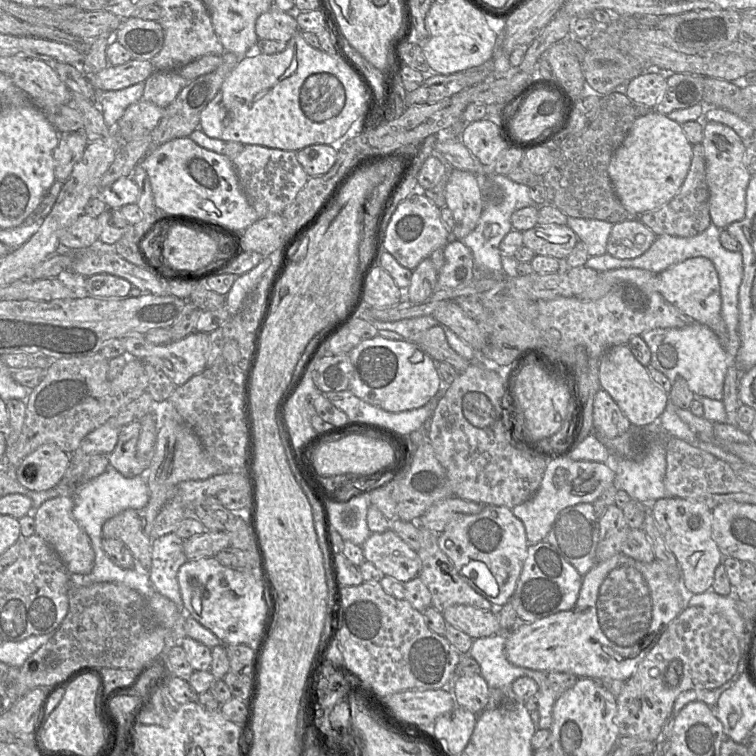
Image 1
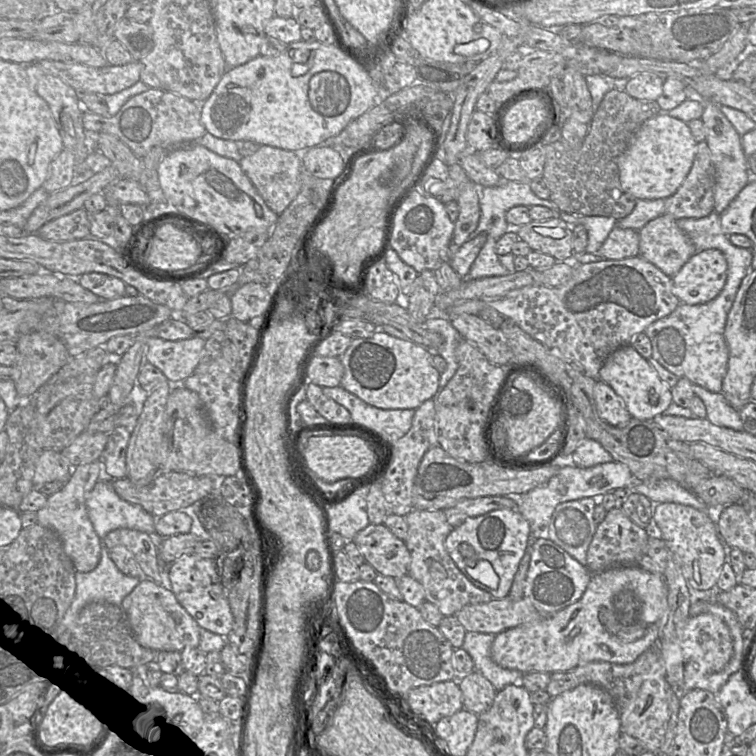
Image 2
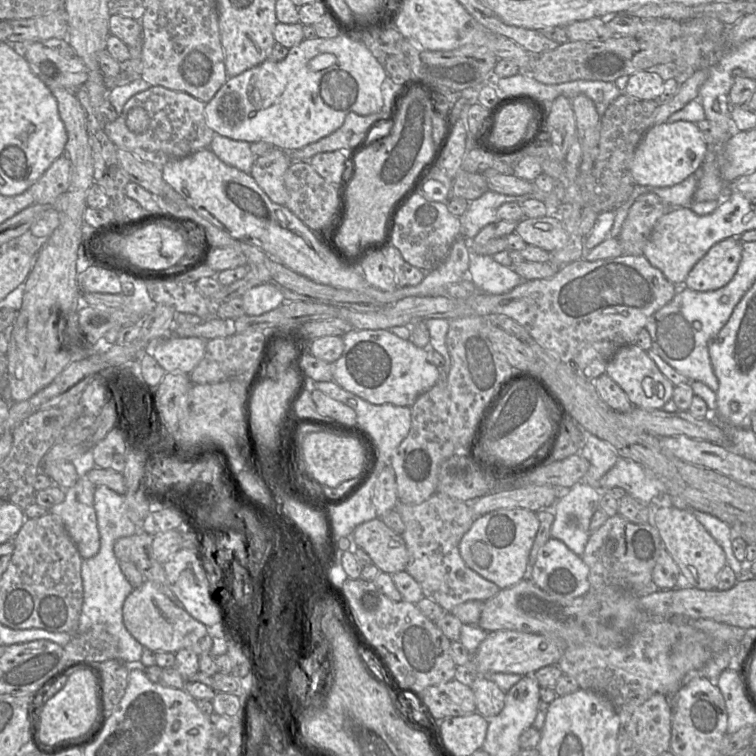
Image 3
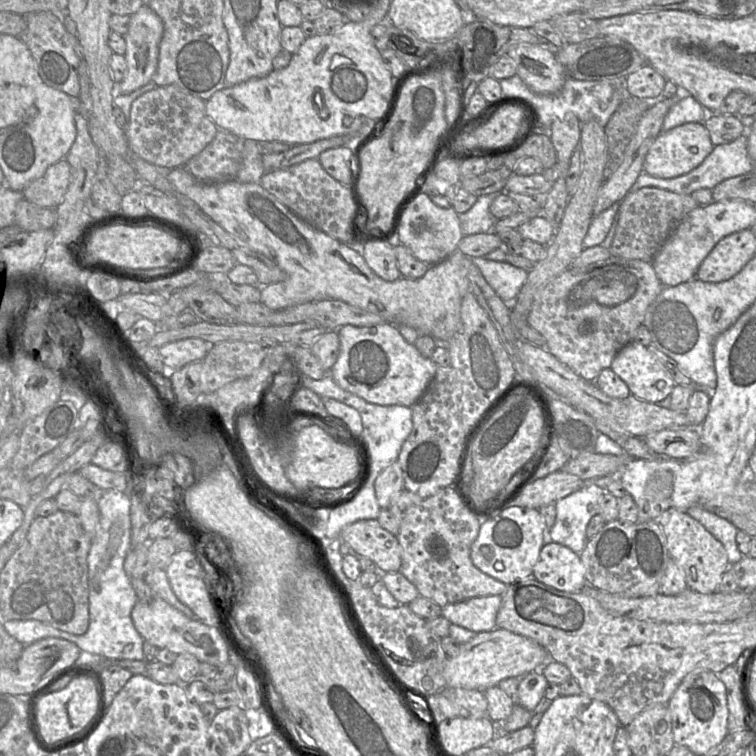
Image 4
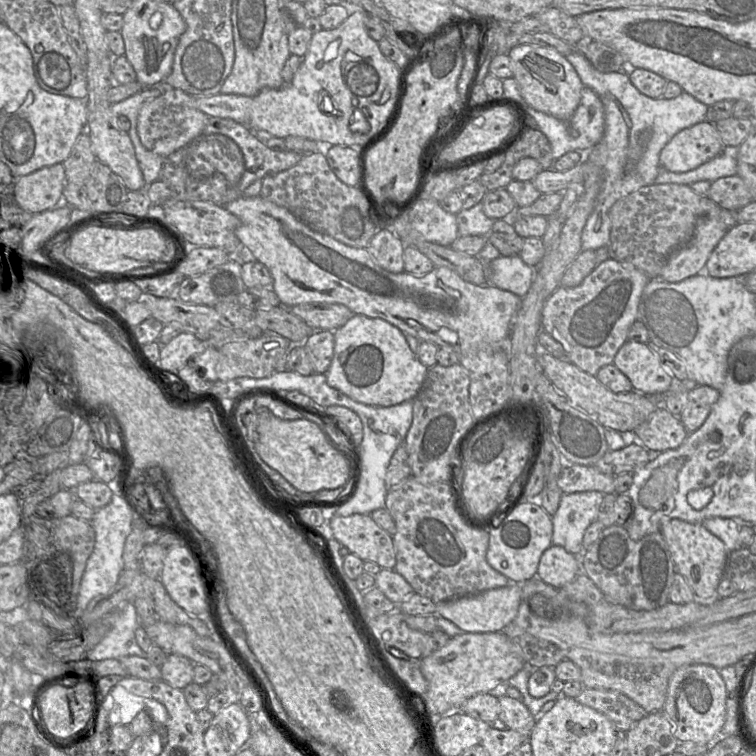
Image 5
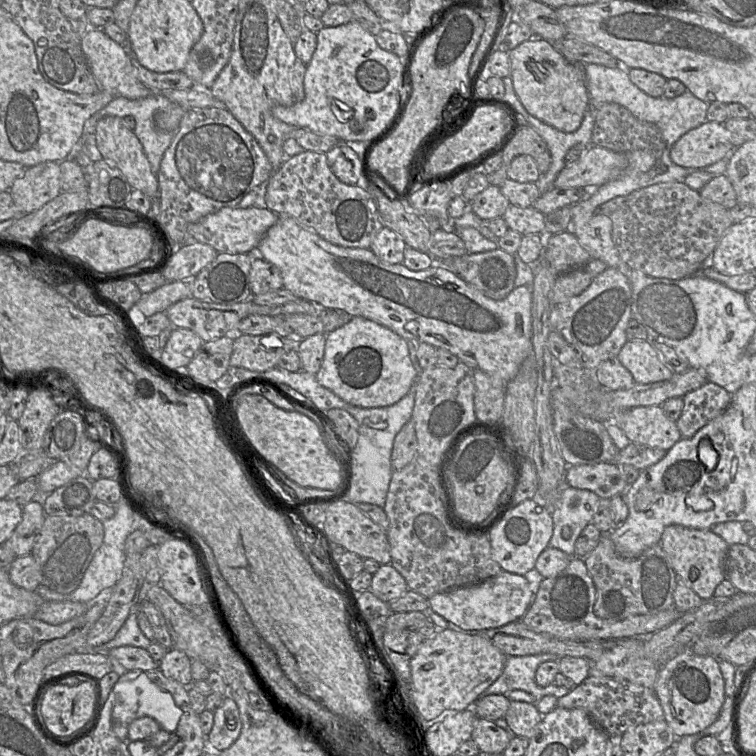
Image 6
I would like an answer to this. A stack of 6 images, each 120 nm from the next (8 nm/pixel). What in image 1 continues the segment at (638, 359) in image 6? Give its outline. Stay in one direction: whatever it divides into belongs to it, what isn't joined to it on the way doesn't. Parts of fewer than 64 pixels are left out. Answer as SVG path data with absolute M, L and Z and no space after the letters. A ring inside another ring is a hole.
M628 345L610 348L599 360L601 389L609 393L633 426L644 427L656 423L666 408L669 394L658 386L647 368L633 355Z

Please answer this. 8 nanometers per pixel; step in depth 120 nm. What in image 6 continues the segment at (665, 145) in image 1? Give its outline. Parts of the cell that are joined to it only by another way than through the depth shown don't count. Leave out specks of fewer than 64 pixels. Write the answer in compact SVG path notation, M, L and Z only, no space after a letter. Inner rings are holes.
M705 121L682 135L671 147L673 163L688 169L703 169L726 158L734 146L723 123Z

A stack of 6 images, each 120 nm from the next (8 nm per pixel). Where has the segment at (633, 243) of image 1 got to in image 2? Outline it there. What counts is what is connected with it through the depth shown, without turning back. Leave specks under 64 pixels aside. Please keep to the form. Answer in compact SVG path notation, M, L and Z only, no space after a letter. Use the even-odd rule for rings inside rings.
M615 225L595 255L608 260L621 260L638 256L638 231L623 229Z

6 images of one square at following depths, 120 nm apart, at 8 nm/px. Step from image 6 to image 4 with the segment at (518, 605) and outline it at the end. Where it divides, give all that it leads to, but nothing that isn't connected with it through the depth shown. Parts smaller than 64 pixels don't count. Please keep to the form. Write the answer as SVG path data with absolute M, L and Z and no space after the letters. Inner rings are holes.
M500 595L480 596L442 607L442 616L452 624L475 633L496 627L496 616L501 606Z

